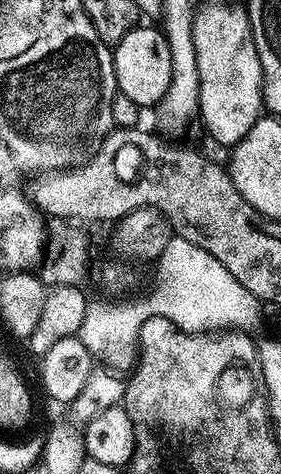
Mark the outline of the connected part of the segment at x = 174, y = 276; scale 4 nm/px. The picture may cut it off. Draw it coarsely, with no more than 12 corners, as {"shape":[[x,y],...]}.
{"shape":[[166,245],[156,307],[197,333],[252,329],[261,304],[210,253]]}

